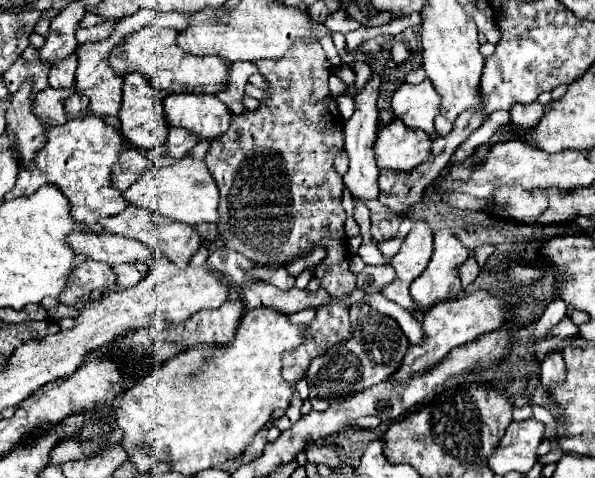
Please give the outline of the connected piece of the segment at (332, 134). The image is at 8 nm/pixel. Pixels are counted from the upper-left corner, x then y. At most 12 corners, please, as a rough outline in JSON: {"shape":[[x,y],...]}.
{"shape":[[320,44],[256,60],[266,98],[204,158],[218,232],[256,266],[324,248],[334,300],[282,356],[350,336],[344,120]]}

